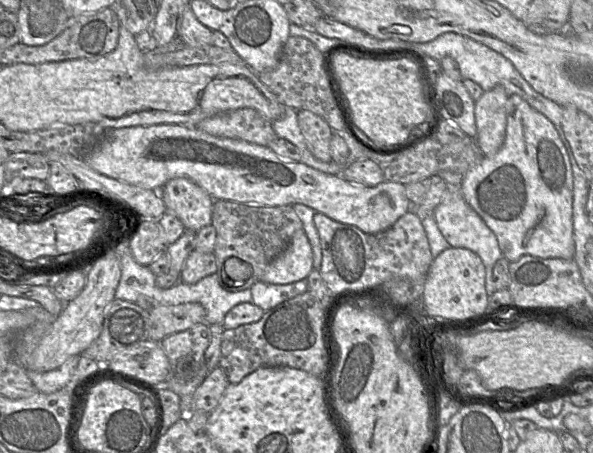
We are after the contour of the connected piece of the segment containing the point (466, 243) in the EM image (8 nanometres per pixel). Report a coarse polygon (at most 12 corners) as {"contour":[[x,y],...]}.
{"contour":[[448,185],[433,216],[451,247],[478,254],[486,291],[503,256],[496,235],[465,201]]}

